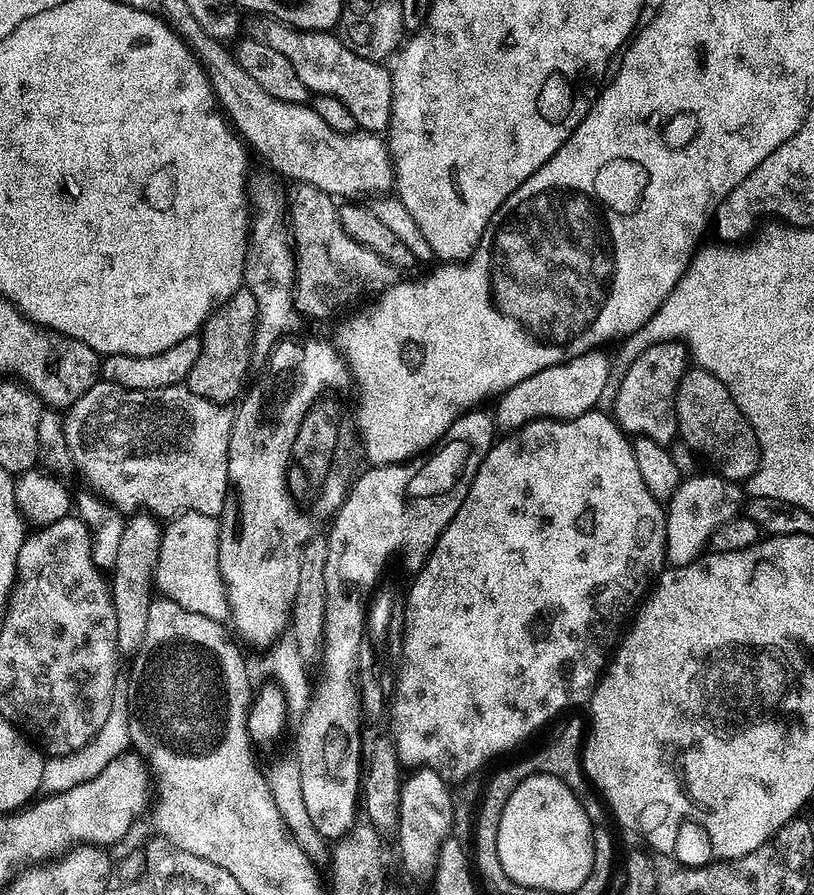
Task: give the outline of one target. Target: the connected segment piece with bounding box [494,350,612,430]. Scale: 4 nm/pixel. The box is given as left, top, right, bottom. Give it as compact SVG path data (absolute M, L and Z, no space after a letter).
M600 350L583 352L581 356L563 360L560 364L546 366L538 370L538 374L530 374L530 378L524 380L524 400L516 400L517 393L512 390L499 397L500 409L495 409L495 419L501 425L509 424L509 429L515 430L531 420L578 418L583 412L595 409L611 370L609 357L607 360Z

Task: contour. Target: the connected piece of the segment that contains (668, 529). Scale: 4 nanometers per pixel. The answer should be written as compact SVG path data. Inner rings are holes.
M717 474L696 475L681 479L666 500L664 559L672 566L683 566L705 555L712 533L725 520L741 515L746 504L746 492L739 483L732 483Z

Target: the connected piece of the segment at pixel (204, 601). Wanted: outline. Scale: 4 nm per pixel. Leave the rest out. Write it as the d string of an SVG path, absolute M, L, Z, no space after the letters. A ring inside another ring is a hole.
M184 512L171 521L169 528L163 529L160 538L160 553L154 573L154 584L165 597L173 599L188 612L197 612L216 621L227 621L230 616L228 589L223 587L224 579L218 562L218 542L220 541L220 522L215 516Z

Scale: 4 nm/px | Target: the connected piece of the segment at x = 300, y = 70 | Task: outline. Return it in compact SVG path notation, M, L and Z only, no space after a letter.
M279 22L265 24L268 25L262 33L264 43L289 60L290 66L294 66L294 74L302 78L302 86L306 86L309 93L316 96L333 96L335 100L340 100L342 106L354 118L357 129L371 134L387 133L388 124L392 121L392 73L383 63L356 56L336 34L313 34L294 28L291 24Z

